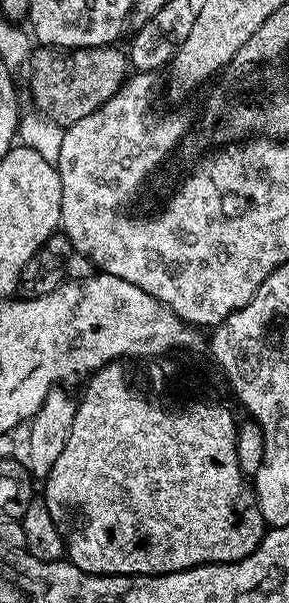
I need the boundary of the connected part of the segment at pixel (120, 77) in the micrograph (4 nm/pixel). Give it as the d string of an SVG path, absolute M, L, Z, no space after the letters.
M118 45L98 46L92 50L64 52L54 48L39 48L34 51L29 63L35 69L31 78L31 94L35 97L34 109L44 118L51 118L61 127L85 120L99 106L112 98L128 81L129 54Z

